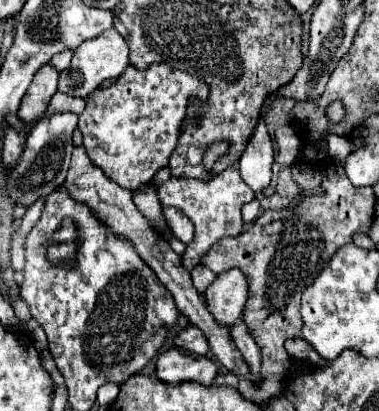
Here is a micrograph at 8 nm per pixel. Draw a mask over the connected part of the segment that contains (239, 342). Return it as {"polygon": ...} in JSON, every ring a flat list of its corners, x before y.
{"polygon":[[239,320,233,328,231,328,231,336,235,340,235,346,239,348,239,352,243,354,243,358,249,362,251,366,251,378,253,380,259,380,261,378,261,372,259,372,259,348,255,344,255,340,251,338,247,326,243,324,243,320]]}

